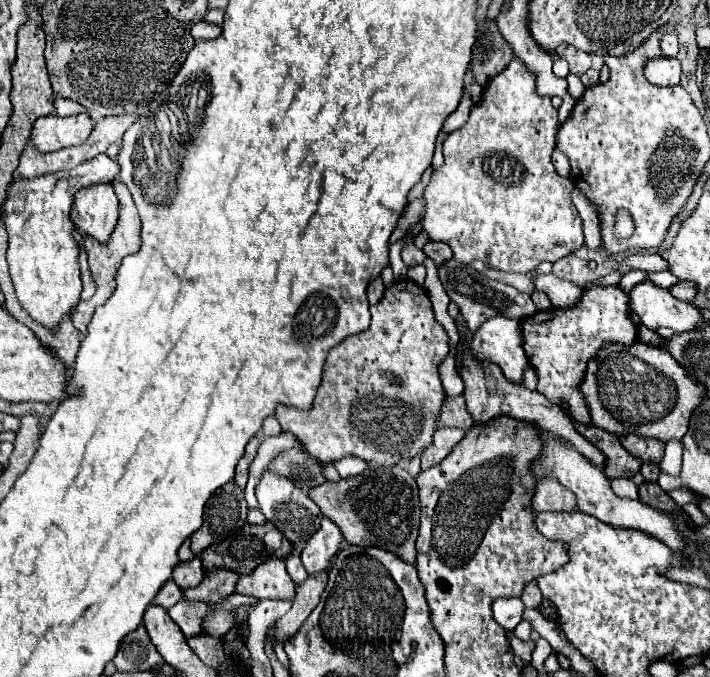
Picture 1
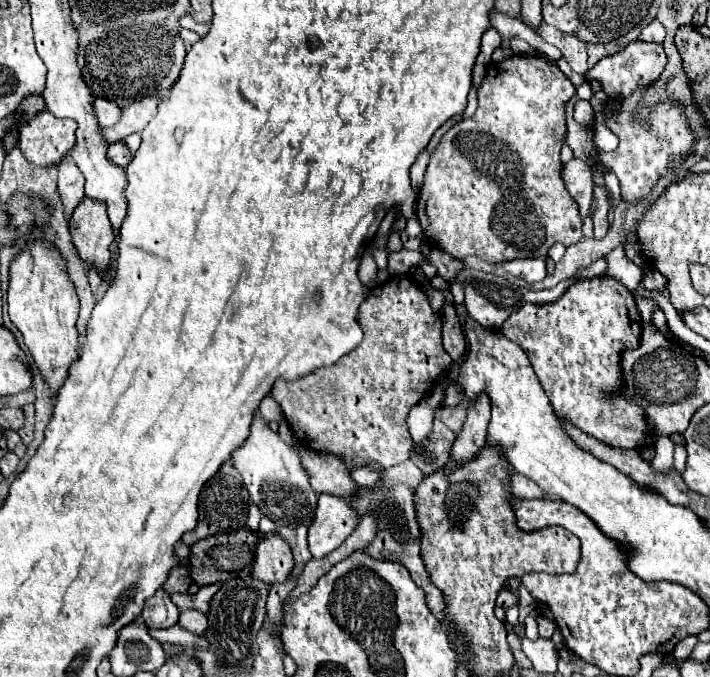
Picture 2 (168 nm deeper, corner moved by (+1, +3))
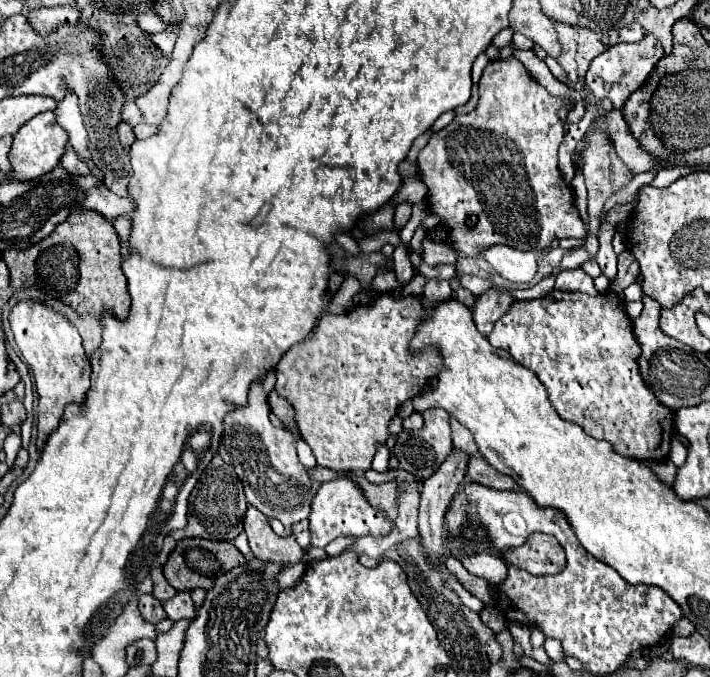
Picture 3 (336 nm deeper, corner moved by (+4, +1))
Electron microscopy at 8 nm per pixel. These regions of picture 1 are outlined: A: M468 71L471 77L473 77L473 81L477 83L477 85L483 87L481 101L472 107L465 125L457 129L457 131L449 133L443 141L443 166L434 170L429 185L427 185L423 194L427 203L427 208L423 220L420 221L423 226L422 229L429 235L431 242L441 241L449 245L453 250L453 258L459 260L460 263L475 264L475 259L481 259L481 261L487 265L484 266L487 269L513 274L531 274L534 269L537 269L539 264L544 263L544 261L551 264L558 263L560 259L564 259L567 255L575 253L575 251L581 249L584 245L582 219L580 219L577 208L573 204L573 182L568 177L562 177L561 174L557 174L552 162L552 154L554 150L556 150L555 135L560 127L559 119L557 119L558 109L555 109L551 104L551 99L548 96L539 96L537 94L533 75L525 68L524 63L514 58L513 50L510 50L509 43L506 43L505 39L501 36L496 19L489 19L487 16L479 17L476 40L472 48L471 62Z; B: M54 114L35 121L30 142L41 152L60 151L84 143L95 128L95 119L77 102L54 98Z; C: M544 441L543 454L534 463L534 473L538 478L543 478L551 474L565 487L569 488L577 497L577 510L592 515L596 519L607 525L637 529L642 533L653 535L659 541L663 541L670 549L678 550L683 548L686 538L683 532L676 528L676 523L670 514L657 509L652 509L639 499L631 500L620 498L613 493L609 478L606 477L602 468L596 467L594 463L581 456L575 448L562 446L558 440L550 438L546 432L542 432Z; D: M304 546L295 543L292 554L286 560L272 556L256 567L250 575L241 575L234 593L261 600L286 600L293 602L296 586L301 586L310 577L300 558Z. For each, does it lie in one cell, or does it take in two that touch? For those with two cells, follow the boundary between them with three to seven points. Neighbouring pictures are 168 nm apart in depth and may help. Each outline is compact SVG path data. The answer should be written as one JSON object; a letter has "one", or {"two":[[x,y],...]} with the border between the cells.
{"A":{"two":[[513,57],[498,73],[484,88]]},"B":{"two":[[85,112],[81,111],[68,116],[53,114]]},"C":"one","D":{"two":[[284,560],[285,570],[296,585]]}}

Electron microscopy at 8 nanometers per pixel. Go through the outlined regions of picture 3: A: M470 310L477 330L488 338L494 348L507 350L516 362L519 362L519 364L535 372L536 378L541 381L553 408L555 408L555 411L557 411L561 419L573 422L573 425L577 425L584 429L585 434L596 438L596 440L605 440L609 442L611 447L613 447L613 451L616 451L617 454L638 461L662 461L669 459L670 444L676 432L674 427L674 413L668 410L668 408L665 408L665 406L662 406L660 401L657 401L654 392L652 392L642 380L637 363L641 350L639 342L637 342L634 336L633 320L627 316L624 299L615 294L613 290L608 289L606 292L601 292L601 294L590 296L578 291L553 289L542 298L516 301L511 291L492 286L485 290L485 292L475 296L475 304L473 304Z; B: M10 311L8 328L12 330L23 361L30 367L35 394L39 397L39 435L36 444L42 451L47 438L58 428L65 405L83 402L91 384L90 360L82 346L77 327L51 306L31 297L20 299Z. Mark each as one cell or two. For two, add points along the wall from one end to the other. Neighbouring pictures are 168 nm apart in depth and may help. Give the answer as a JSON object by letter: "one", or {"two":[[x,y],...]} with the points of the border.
{"A":{"two":[[516,301],[499,319],[485,336]]},"B":"one"}

